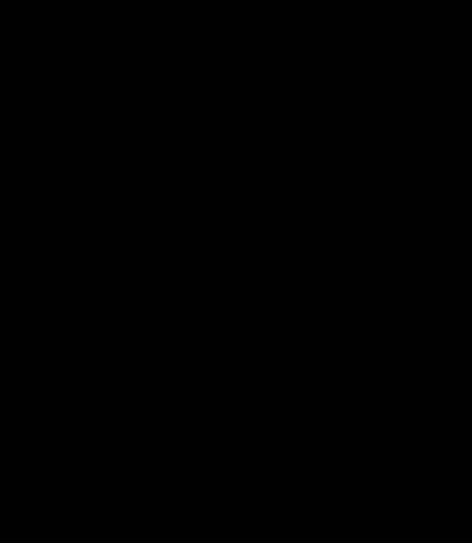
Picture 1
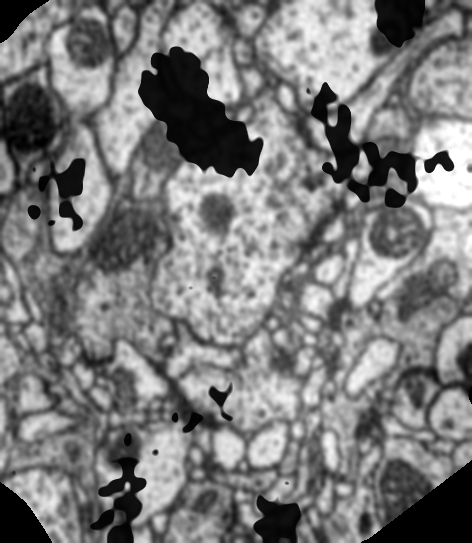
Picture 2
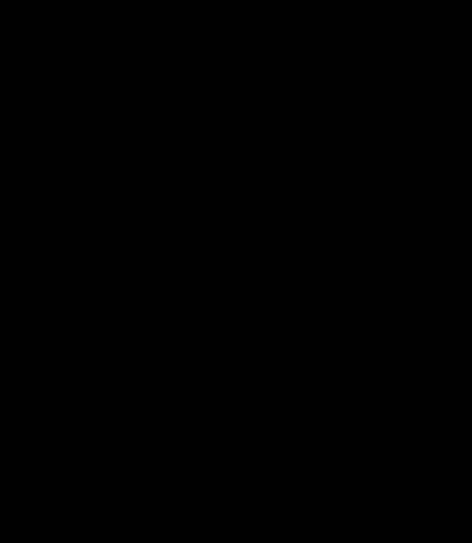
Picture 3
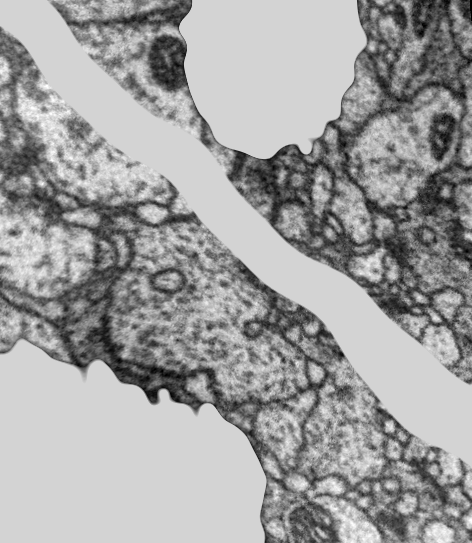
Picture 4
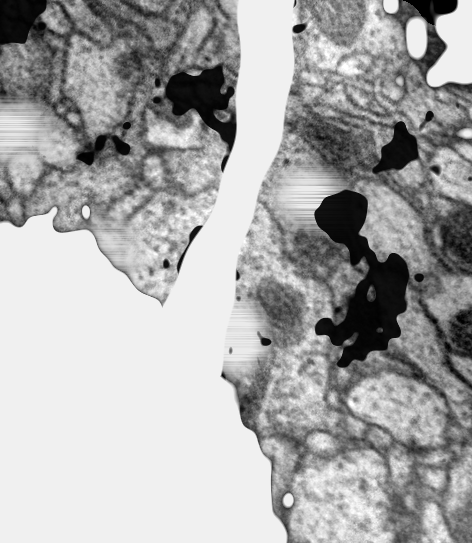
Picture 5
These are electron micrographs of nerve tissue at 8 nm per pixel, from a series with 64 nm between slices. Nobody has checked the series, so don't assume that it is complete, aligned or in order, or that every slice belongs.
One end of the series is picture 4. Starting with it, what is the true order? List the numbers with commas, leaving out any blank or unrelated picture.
4, 2, 5

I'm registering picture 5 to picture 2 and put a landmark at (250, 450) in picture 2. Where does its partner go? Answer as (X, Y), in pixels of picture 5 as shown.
(36, 161)

